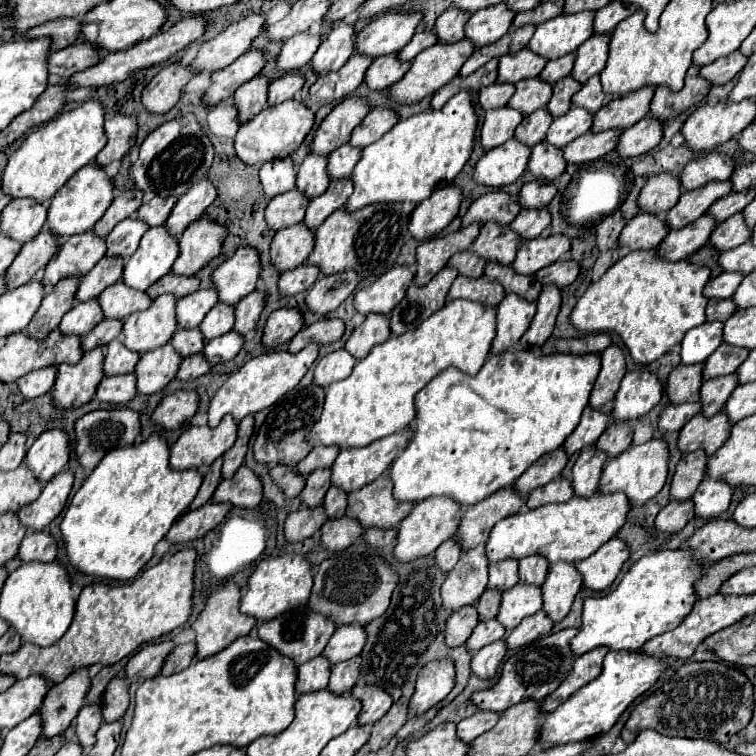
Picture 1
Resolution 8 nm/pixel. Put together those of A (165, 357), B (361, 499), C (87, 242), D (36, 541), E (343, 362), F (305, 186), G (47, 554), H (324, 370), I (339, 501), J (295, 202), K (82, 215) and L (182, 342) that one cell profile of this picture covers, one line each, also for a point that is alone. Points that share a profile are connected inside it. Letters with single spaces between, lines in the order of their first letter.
A
B
C
D G
E H
F
I
J
K
L

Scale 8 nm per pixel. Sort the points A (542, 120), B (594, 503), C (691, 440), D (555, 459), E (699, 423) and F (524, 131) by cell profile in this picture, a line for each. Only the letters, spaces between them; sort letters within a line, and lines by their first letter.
A F
B
C E
D

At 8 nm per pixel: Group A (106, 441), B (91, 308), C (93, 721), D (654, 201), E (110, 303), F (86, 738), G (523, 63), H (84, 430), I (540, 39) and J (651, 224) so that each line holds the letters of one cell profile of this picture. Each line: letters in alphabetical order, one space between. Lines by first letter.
A H
B
C F
D
E
G
I
J

